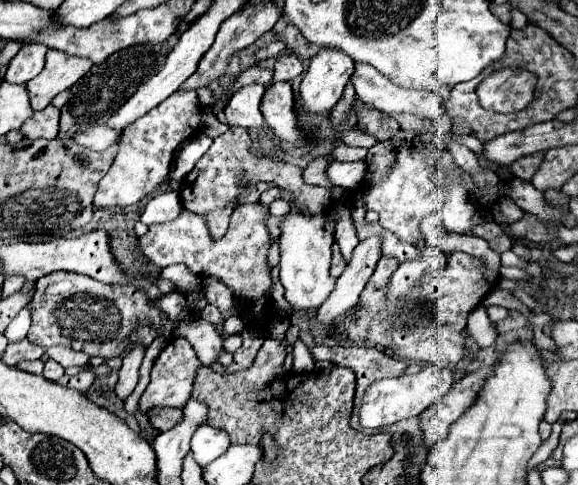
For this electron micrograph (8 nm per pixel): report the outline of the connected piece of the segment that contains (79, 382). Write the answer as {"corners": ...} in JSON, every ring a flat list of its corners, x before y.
{"corners":[[85,369,85,371,81,371,81,373,75,375,75,377,63,375,57,383,59,383,59,385,65,385,65,387,71,387,71,389,77,389,77,391,81,391,81,393,85,393,85,391,93,385,93,379,95,379,95,373,93,373,91,369]]}

